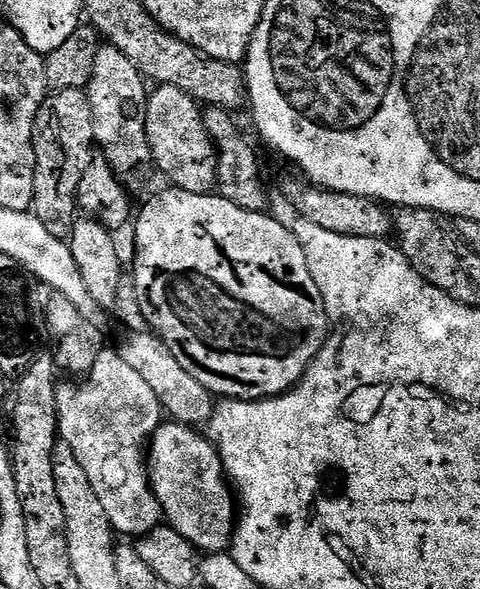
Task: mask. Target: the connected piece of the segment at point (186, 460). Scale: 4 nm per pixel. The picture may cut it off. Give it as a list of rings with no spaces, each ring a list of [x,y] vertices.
[[[164,421],[156,428],[155,431],[151,432],[150,441],[152,439],[152,444],[147,444],[146,447],[146,468],[148,474],[148,482],[151,486],[152,494],[155,495],[155,500],[162,512],[163,518],[166,520],[167,526],[173,527],[178,533],[182,533],[182,537],[187,543],[192,546],[197,552],[200,553],[224,553],[229,550],[230,538],[234,519],[234,505],[228,501],[228,495],[230,499],[230,487],[226,482],[225,476],[222,474],[222,468],[220,466],[220,457],[216,454],[216,450],[213,444],[209,442],[203,434],[200,435],[191,426],[185,425],[183,423],[177,423],[175,421]]]

